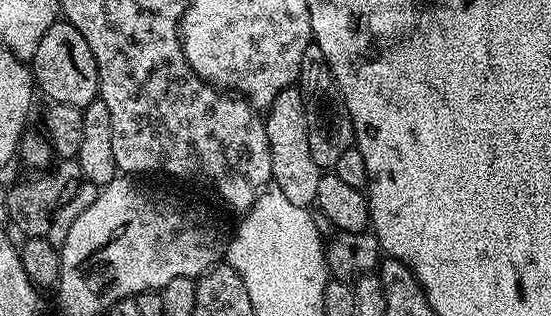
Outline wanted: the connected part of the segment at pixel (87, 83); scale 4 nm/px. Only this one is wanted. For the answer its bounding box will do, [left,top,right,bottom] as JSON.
[29,21,99,109]

